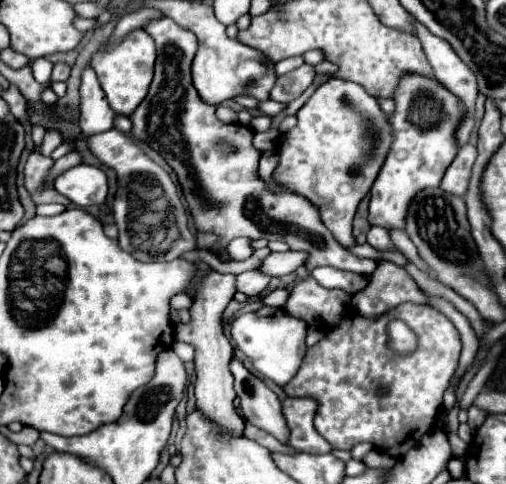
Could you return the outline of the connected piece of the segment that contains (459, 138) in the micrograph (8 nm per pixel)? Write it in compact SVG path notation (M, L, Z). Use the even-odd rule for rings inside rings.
M415 21L415 27L417 27L417 37L419 37L419 41L421 41L423 49L425 49L425 55L427 55L427 59L429 59L431 67L435 69L435 79L437 79L447 91L451 91L451 93L461 101L461 105L465 107L465 115L461 117L461 121L459 121L459 125L457 125L457 131L455 131L455 143L457 143L457 147L463 147L463 145L469 141L471 129L473 129L473 125L475 125L475 99L477 99L477 95L475 95L475 91L477 91L475 75L471 73L471 69L467 69L467 65L463 65L463 61L459 61L459 57L455 57L455 51L447 45L447 41L435 37L427 27L419 25L417 21Z

